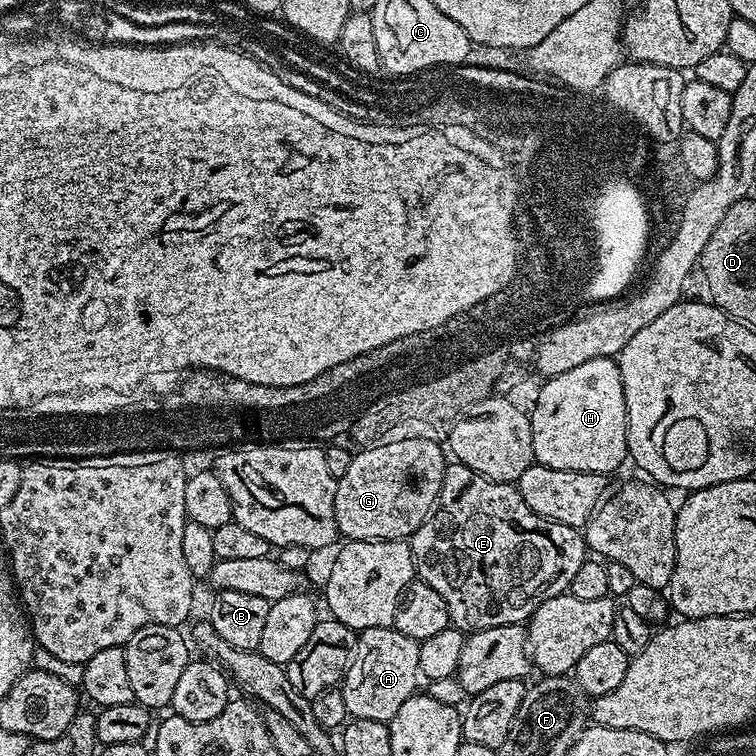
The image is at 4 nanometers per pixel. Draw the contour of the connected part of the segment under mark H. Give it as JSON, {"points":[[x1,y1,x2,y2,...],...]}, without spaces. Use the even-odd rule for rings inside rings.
{"points":[[594,358,590,362,582,362,582,366,574,366,574,370,566,370,566,374,545,379,543,383,536,396,536,405,532,404,530,408,535,463,558,470,609,474,623,460,629,459,626,398,620,365,615,359]]}

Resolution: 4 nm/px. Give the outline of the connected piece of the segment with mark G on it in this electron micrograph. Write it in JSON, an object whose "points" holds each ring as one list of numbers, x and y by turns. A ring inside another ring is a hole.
{"points":[[406,438,402,442,357,451,346,474,336,482,336,531,348,540,407,541,430,515,440,493,446,452,437,441]]}

